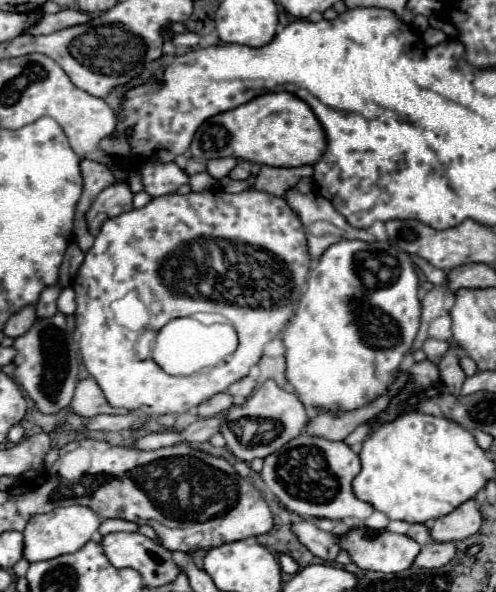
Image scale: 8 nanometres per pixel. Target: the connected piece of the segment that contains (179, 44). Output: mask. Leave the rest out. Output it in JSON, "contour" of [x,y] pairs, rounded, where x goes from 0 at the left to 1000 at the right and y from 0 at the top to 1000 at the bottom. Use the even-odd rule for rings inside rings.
{"contour":[[[355,56],[347,63],[347,76],[355,79],[357,91],[365,93],[387,83],[403,79],[403,63],[391,56]]]}

